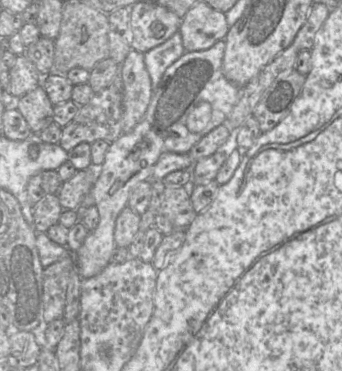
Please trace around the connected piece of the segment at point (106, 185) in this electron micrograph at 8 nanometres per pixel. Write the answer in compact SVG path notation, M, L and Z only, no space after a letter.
M220 40L206 50L186 51L164 72L142 120L130 133L123 133L117 140L110 143L103 164L95 169L96 178L92 188L92 196L98 209L100 221L74 253L76 272L82 279L99 274L111 262L112 253L116 247L114 240L116 220L120 212L128 206L128 198L132 189L142 181L151 181L153 167L161 154L165 152L187 154L204 135L222 125L232 111L240 97L241 88L232 84L223 75L222 59L225 46L225 41Z

